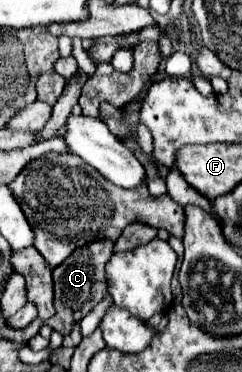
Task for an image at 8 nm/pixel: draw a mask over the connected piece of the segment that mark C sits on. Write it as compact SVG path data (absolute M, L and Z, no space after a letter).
M96 240L84 248L74 250L70 258L66 258L52 274L54 278L54 316L46 322L52 330L58 330L62 336L70 334L72 328L106 296L106 280L104 266L112 256L110 240Z

